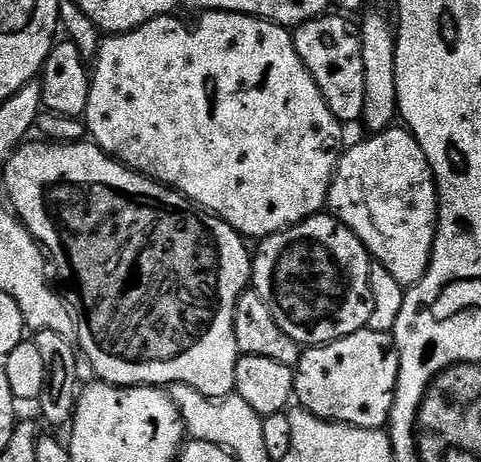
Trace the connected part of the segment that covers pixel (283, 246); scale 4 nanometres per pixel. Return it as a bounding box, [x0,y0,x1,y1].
[251,214,373,346]

